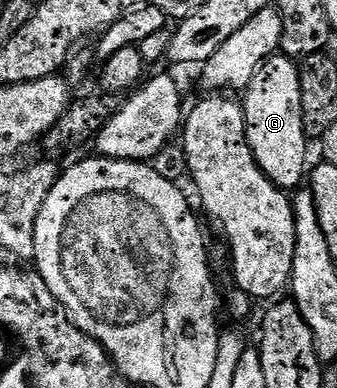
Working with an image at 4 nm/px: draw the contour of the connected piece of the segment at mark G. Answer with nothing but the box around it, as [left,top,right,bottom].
[242,54,309,190]

